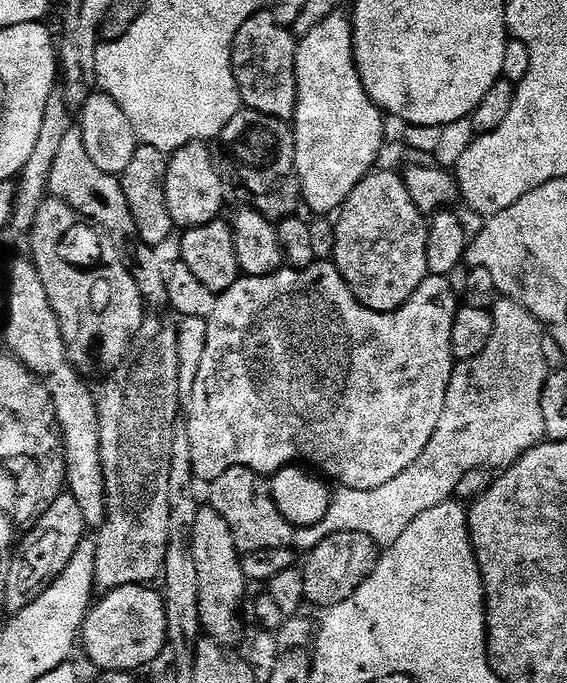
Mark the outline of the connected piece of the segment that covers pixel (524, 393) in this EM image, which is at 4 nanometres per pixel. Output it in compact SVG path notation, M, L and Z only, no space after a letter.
M507 298L497 299L490 310L494 322L494 334L490 334L490 343L478 358L461 360L453 367L450 386L446 390L446 406L442 406L442 418L438 418L438 430L434 430L434 438L426 442L426 450L418 454L418 458L409 468L402 470L398 478L390 478L386 486L378 486L374 490L350 490L337 487L332 492L332 501L326 510L326 518L308 528L296 528L292 533L292 544L301 553L312 552L326 538L334 534L366 534L374 543L387 546L402 538L402 530L410 526L410 522L424 516L426 510L434 510L442 502L453 499L456 487L462 474L475 468L491 468L503 470L509 468L526 450L541 443L545 439L542 422L542 390L548 381L550 369L546 366L546 358L542 355L542 342L546 335L539 320L530 314L518 302Z

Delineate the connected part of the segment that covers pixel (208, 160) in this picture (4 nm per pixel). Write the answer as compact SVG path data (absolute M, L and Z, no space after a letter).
M202 142L188 144L173 153L169 159L166 186L164 187L167 209L170 211L173 225L182 230L209 224L210 221L217 219L223 213L221 210L224 196L226 200L226 188L224 192L222 180L214 166L213 151L211 154L207 148L209 147Z

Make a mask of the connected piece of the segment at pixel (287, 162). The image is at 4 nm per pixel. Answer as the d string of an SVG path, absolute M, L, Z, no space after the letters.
M242 110L234 114L234 118L230 118L226 130L222 130L222 134L218 137L219 144L219 159L224 159L225 166L230 171L236 172L237 178L240 179L240 185L230 192L231 199L233 196L240 206L247 206L251 211L261 212L267 220L273 222L285 220L297 211L296 207L301 207L300 179L296 173L296 133L290 127L289 121L279 120L261 112Z

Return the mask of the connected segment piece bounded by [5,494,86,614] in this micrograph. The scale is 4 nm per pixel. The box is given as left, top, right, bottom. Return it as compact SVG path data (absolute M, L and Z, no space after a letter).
M61 494L35 525L23 533L15 546L8 568L5 602L7 611L15 614L30 606L60 577L72 558L74 550L86 539L86 525L78 502L70 494Z

